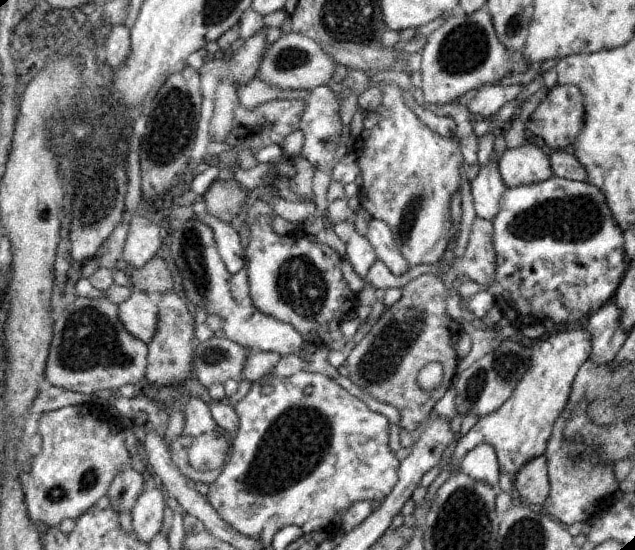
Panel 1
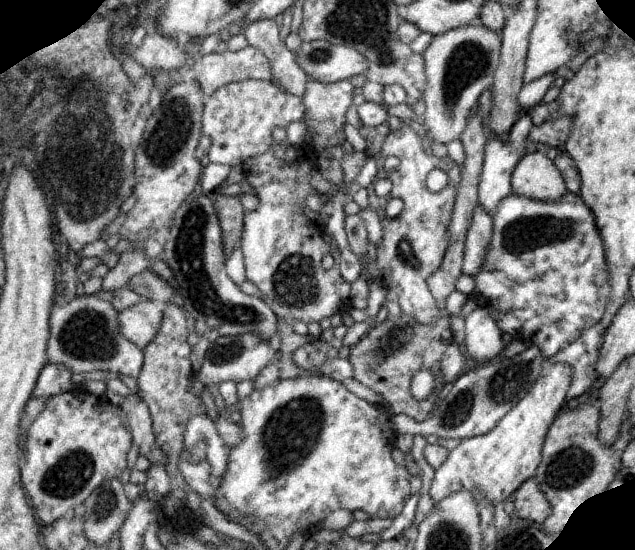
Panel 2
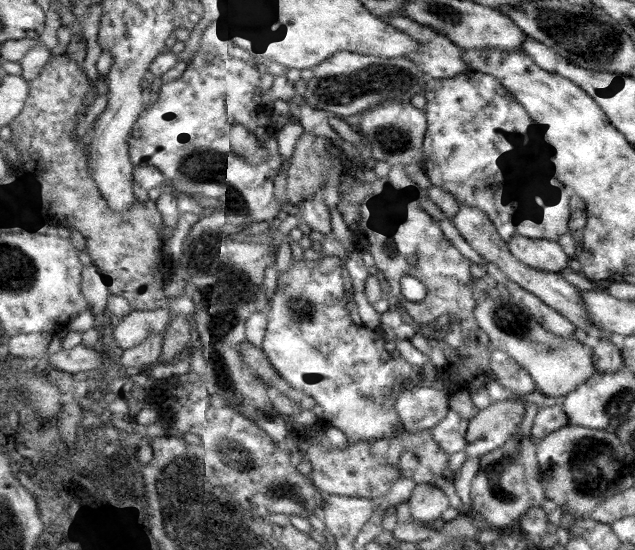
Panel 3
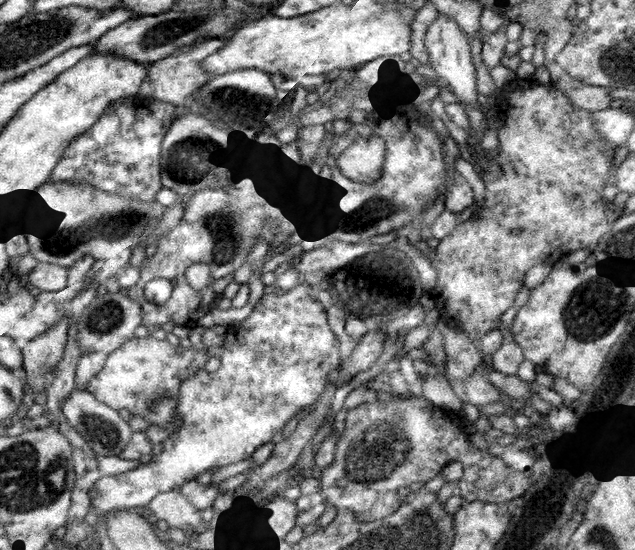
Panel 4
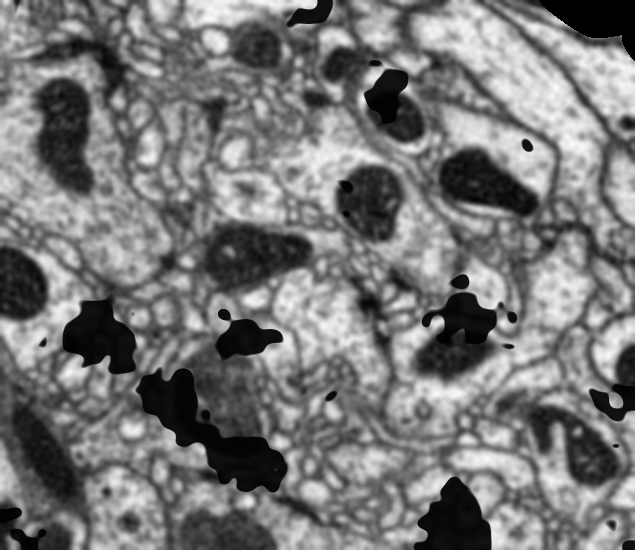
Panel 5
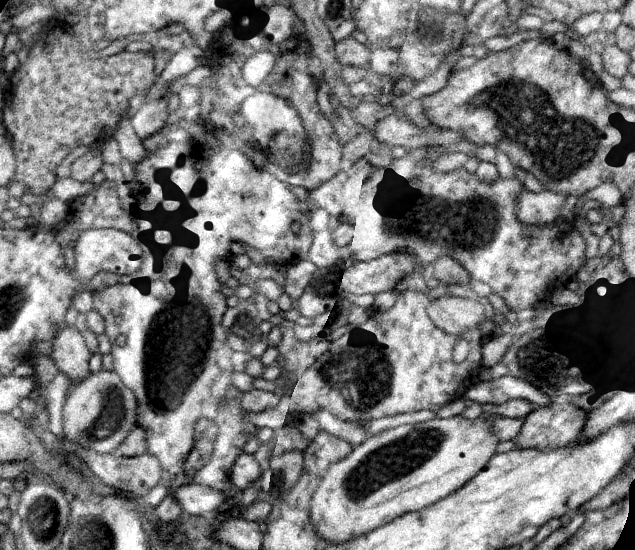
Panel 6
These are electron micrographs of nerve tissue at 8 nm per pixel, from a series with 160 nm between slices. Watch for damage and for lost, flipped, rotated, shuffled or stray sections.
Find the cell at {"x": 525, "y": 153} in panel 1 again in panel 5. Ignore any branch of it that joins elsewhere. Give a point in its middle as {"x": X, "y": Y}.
{"x": 489, "y": 168}

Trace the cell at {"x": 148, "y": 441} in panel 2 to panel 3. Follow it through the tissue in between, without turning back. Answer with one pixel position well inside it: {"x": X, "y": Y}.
{"x": 94, "y": 288}

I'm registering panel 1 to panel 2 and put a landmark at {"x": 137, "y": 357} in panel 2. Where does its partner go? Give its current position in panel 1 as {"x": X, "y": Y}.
{"x": 141, "y": 364}

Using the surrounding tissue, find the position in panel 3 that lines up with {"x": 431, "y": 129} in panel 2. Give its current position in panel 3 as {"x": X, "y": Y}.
{"x": 497, "y": 329}

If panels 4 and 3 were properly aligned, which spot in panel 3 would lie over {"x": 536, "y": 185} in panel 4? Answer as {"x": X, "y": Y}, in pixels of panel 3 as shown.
{"x": 70, "y": 145}

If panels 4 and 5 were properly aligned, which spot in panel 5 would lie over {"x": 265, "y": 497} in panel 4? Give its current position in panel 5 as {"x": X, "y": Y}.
{"x": 339, "y": 473}

